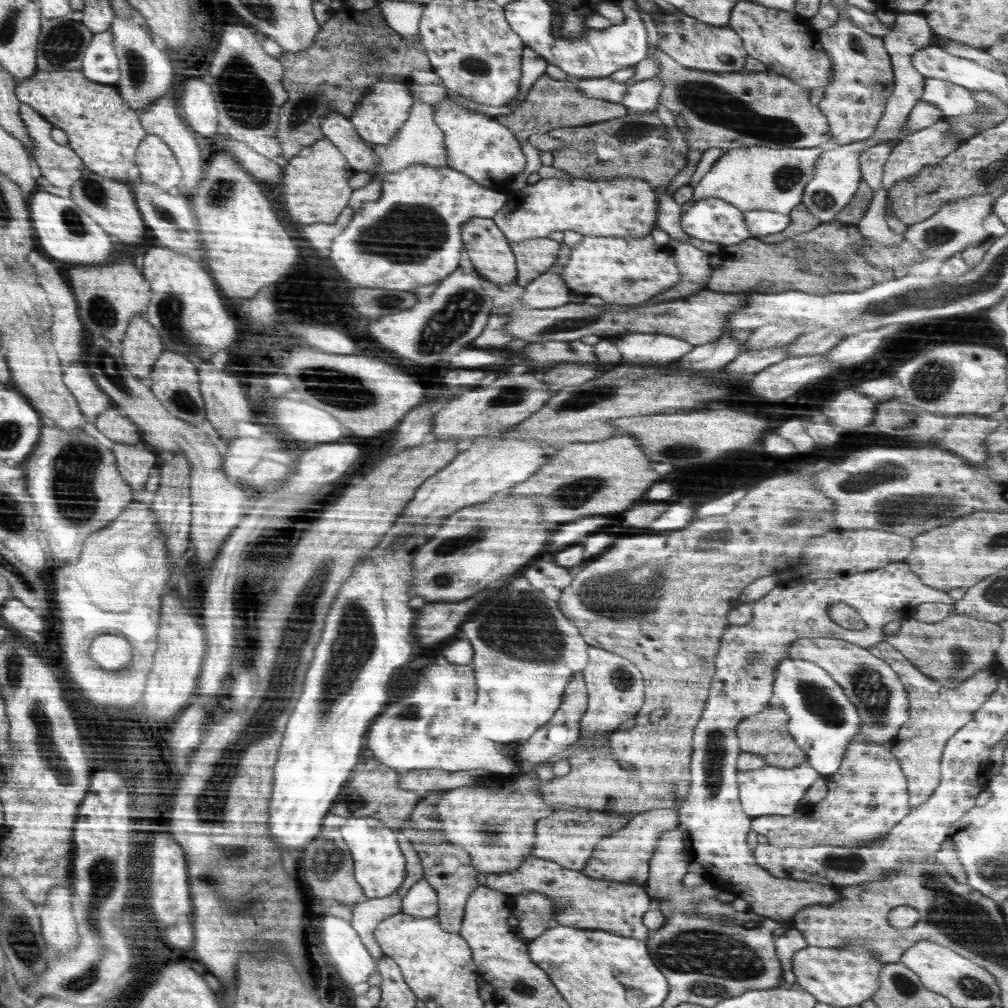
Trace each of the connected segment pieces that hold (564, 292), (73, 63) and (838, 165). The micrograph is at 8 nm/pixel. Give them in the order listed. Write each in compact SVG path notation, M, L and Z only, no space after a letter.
M562 242L553 265L525 286L526 291L522 294L524 304L532 309L541 309L570 303L570 290L561 279L561 268L566 264L570 253L571 249Z
M70 16L42 20L37 42L37 69L46 72L79 70L90 44L90 30Z
M868 140L838 145L832 150L823 151L818 162L815 164L814 178L806 184L802 204L808 209L812 217L822 223L834 221L838 212L849 204L852 197L859 189L861 181L858 156L868 148Z

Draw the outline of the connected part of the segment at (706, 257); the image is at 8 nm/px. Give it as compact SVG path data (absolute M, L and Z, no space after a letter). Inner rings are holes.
M669 238L668 246L675 254L681 281L668 291L666 300L687 297L706 288L713 271L709 264L713 254L694 247L690 242L680 242L674 238Z

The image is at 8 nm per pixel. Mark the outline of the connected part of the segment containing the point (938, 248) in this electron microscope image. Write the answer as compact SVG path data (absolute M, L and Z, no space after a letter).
M970 195L955 201L943 204L932 218L928 218L918 224L915 231L905 235L923 256L924 260L940 260L944 262L952 255L964 250L970 241L986 239L986 233L982 226L986 218L992 213L993 204L996 197L994 195Z

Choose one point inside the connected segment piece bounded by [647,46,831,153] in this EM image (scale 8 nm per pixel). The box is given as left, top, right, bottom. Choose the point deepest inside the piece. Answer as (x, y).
(736, 110)

